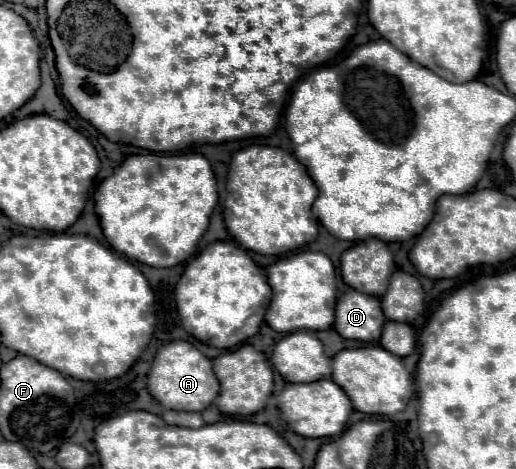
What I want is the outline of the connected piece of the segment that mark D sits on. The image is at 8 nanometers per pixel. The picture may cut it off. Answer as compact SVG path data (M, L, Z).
M350 289L338 299L334 329L346 339L378 341L384 321L386 317L380 309L380 299L374 295Z

